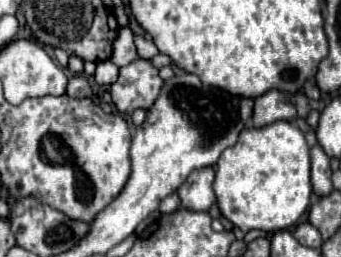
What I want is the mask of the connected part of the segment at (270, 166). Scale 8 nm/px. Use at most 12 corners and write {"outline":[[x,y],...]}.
{"outline":[[291,121],[245,127],[213,183],[241,231],[309,209],[309,145]]}

